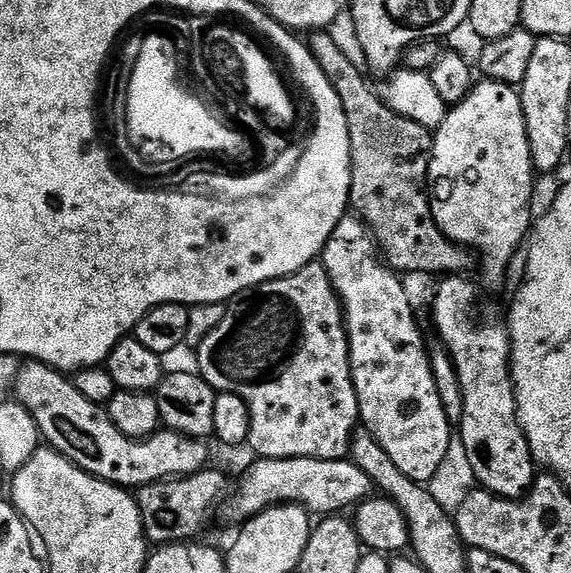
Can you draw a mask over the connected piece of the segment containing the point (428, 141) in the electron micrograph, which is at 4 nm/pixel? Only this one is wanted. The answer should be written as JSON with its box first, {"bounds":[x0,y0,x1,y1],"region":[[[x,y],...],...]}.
{"bounds":[309,30,477,277],"region":[[[321,30],[314,32],[310,36],[309,46],[313,57],[321,65],[321,69],[325,73],[325,77],[329,77],[329,81],[333,85],[333,89],[337,89],[337,97],[341,97],[341,105],[345,109],[345,121],[349,125],[349,149],[351,150],[351,201],[350,206],[353,208],[354,214],[358,215],[364,223],[367,224],[368,231],[371,232],[380,252],[381,258],[392,271],[396,273],[404,273],[403,271],[408,271],[411,275],[439,275],[438,277],[455,277],[460,273],[467,273],[467,270],[471,266],[476,266],[477,259],[474,254],[466,247],[460,247],[459,244],[455,243],[452,239],[447,239],[445,233],[438,225],[435,224],[434,217],[431,216],[431,205],[429,202],[427,186],[427,170],[431,164],[431,149],[433,146],[433,135],[430,130],[421,125],[417,125],[417,121],[409,121],[409,117],[401,117],[394,109],[388,107],[386,103],[383,102],[382,98],[378,94],[375,95],[371,92],[371,87],[369,84],[363,80],[363,75],[359,72],[359,67],[346,55],[345,52],[339,48],[339,43],[334,39],[333,36],[327,35],[326,30]]]}

